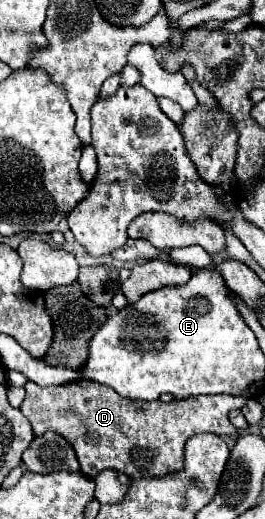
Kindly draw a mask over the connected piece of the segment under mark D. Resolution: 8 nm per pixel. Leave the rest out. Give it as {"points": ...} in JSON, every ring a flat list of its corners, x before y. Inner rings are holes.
{"points":[[83,379,45,389,29,381,25,391,27,397,21,403,21,413,29,419,35,435,55,431,65,437,75,449,83,475,95,477,103,469,117,469,133,479,179,471,183,467,185,441,197,433,237,435,237,427,231,425,227,415,229,411,241,409,249,400,217,394,195,395,171,403,131,401,107,385]]}

